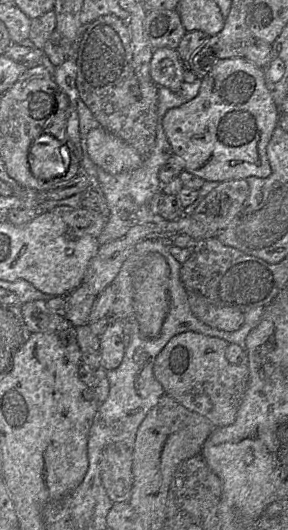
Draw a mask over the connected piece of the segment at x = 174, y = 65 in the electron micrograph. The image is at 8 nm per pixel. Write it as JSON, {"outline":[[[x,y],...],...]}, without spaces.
{"outline":[[[172,48],[153,50],[150,62],[150,74],[158,87],[167,87],[179,93],[184,82],[184,65],[176,51]]]}

